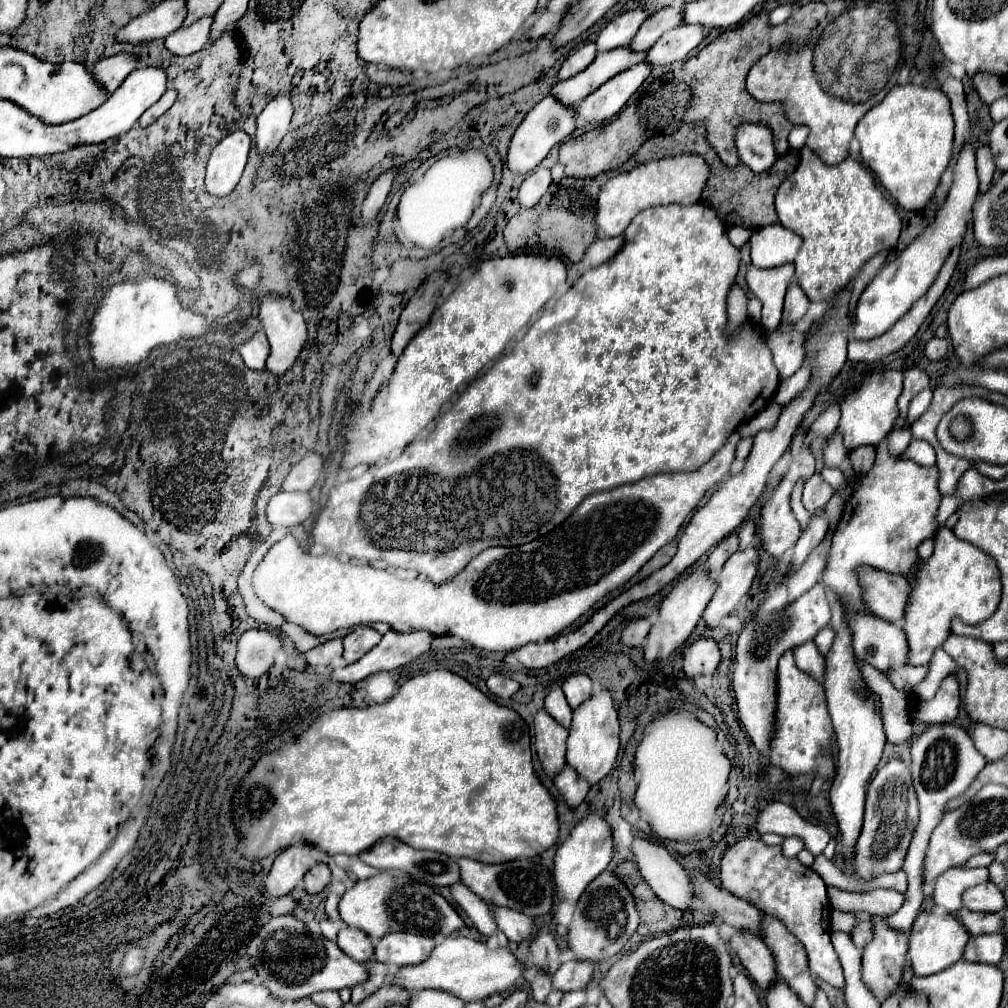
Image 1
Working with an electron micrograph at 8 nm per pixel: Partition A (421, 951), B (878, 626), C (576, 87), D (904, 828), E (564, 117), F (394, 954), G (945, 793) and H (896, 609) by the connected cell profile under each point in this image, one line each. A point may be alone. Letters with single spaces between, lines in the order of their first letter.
A F
B
C
D
E
G
H

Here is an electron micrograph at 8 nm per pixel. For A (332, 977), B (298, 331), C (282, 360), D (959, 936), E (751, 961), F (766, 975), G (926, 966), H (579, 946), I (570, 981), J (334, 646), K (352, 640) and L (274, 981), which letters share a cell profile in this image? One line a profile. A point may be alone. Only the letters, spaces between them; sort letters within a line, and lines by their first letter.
A L
B C
D G
E F
H
I
J
K

